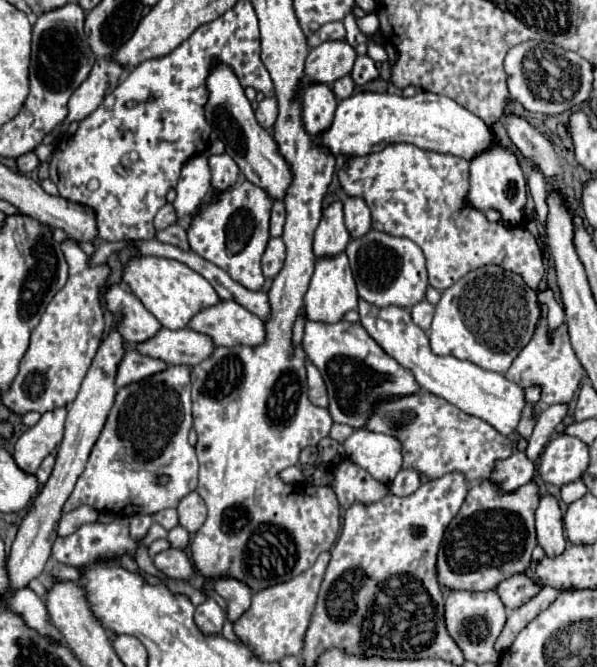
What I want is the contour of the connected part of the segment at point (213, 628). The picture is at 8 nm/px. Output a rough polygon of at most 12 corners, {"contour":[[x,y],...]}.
{"contour":[[215,599],[197,605],[195,623],[207,635],[223,629],[225,611]]}

